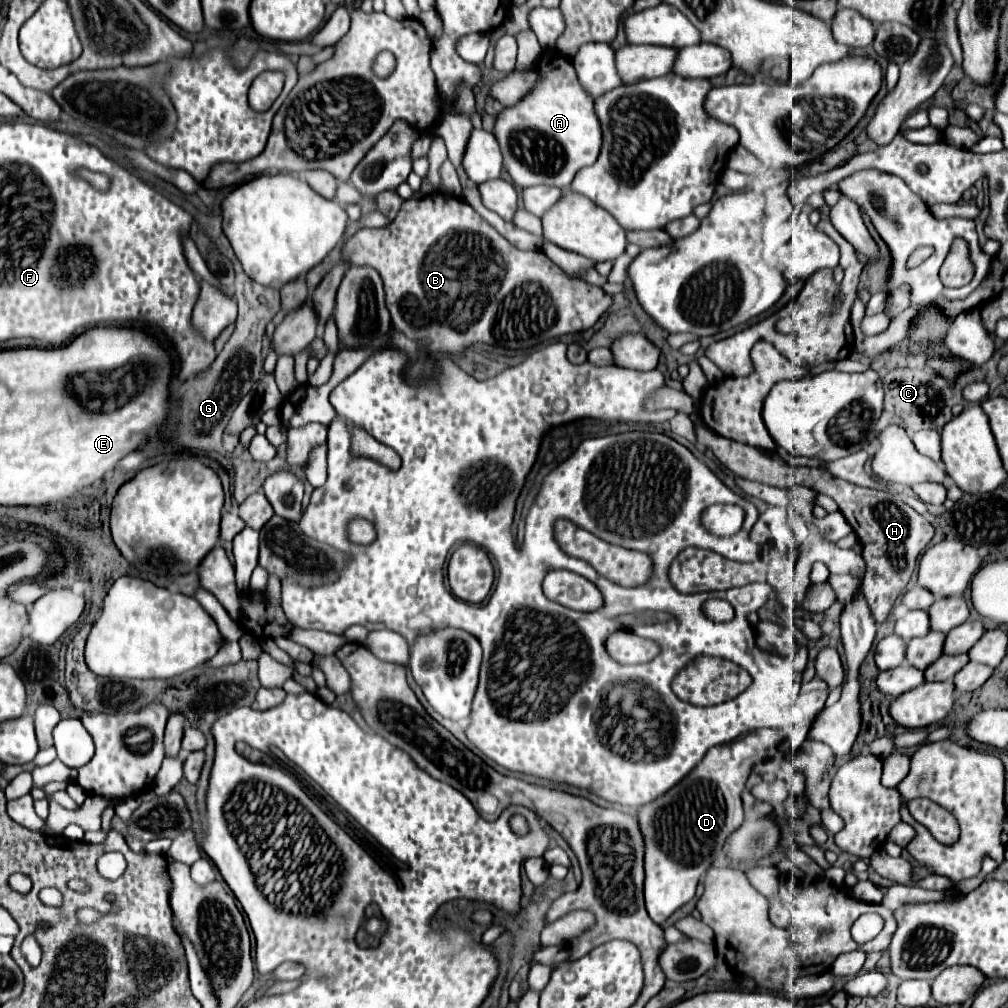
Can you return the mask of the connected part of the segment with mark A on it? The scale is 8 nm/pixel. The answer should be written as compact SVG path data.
M550 52L550 56L542 54L536 70L542 72L546 80L542 80L542 84L538 84L538 88L534 88L534 92L530 92L530 96L522 100L522 104L504 108L500 112L494 126L494 136L502 148L504 168L510 172L512 180L518 186L528 188L536 184L546 184L546 186L558 186L562 190L568 190L576 172L598 160L598 154L602 148L600 120L594 110L594 100L586 96L586 92L582 92L578 84L572 60L562 60L562 56L558 56L556 52Z

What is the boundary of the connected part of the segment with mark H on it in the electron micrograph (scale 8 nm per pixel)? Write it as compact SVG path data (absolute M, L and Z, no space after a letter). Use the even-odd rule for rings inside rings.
M798 468L796 480L798 484L804 484L820 494L830 496L838 504L840 512L844 514L852 530L856 532L866 562L866 572L862 582L864 598L868 602L876 626L880 626L888 618L900 592L910 582L910 576L916 568L918 554L932 540L934 536L932 524L924 516L920 516L914 508L900 502L894 494L856 486L842 478L830 476L822 468Z

